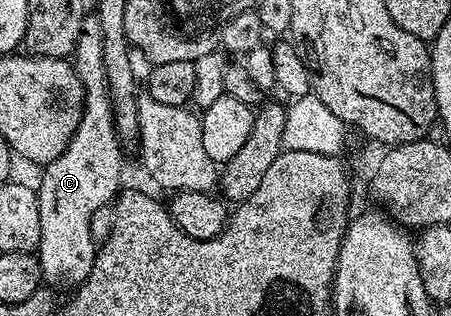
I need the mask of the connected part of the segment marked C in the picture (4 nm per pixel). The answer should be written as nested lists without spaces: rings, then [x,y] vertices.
[[[86,18],[81,26],[79,41],[71,56],[74,71],[85,90],[83,113],[79,117],[79,125],[63,153],[55,157],[55,161],[44,164],[41,184],[36,184],[39,201],[39,245],[35,252],[41,262],[41,277],[46,284],[73,283],[80,285],[91,273],[93,262],[97,256],[98,244],[91,235],[91,216],[99,206],[112,204],[118,194],[121,183],[121,150],[123,144],[113,124],[113,103],[109,100],[107,73],[103,65],[103,37],[96,18]]]

